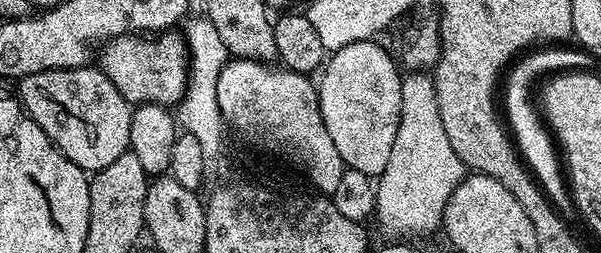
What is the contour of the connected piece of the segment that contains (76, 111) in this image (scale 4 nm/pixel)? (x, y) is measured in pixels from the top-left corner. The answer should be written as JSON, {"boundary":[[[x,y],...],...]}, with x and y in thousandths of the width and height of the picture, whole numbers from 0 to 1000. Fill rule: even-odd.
{"boundary":[[[168,269],[88,273],[47,296],[28,324],[27,379],[43,451],[63,490],[67,518],[73,518],[73,534],[87,549],[90,577],[115,636],[126,644],[126,660],[143,672],[145,688],[165,684],[173,660],[180,660],[180,644],[200,628],[200,613],[215,593],[220,419],[206,391],[206,375],[200,375],[200,360],[193,360],[186,312],[180,312],[180,296],[173,296]]]}

